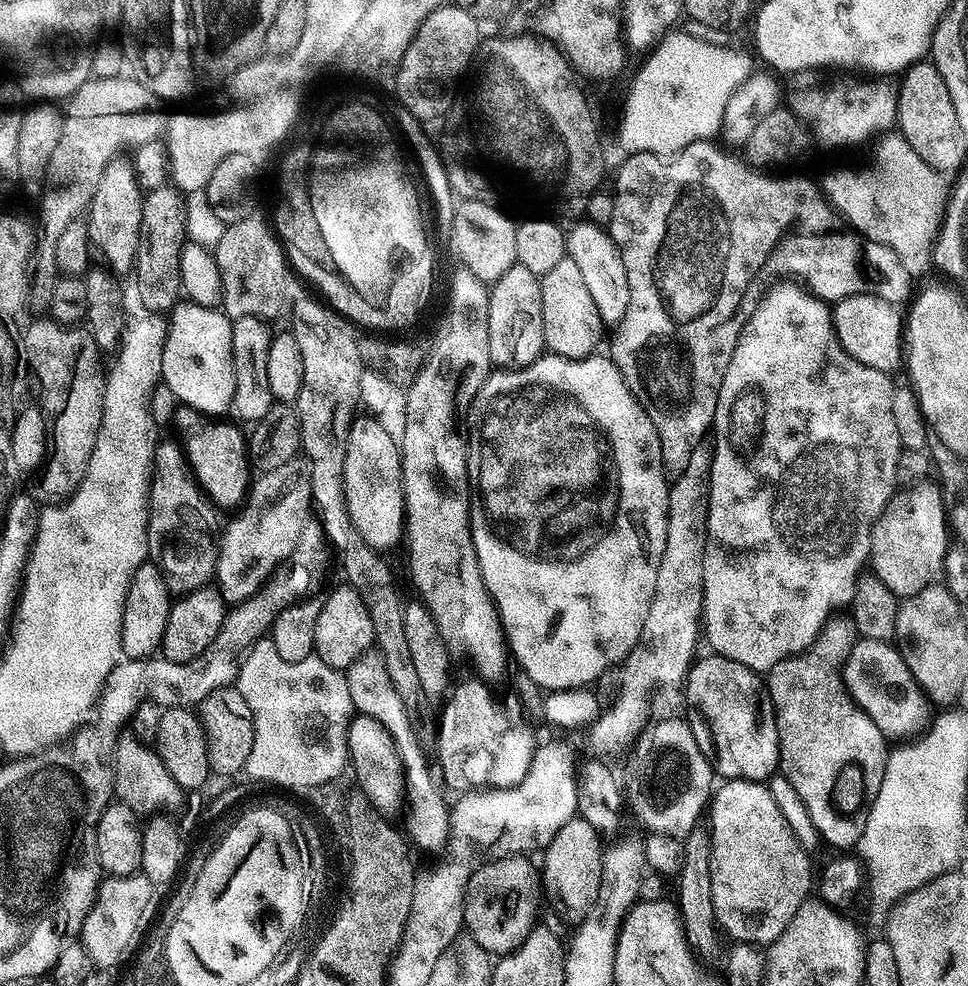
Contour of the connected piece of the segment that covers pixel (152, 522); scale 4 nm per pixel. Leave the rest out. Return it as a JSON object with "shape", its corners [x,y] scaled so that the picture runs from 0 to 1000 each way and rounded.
{"shape":[[[166,445],[157,470],[157,492],[153,494],[153,562],[156,571],[165,576],[175,600],[193,602],[212,595],[222,585],[225,548],[222,543],[219,545],[219,534],[223,531],[223,522],[224,516],[213,506],[194,474],[191,455],[178,446]]]}

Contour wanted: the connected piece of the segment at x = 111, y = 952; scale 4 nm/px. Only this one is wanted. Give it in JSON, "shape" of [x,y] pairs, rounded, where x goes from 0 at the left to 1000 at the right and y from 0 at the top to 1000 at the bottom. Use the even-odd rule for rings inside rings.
{"shape":[[[148,886],[139,888],[112,888],[104,891],[99,914],[89,927],[81,953],[93,968],[96,979],[103,984],[120,984],[123,978],[131,979],[140,970],[151,949],[153,920],[157,917],[159,899]]]}

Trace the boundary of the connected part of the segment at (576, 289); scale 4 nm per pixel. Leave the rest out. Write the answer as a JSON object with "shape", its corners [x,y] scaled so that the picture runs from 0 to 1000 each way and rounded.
{"shape":[[[586,258],[581,266],[574,267],[563,280],[558,281],[558,297],[563,354],[569,360],[586,365],[604,365],[613,360],[619,354],[616,352],[626,330],[618,318],[618,310],[614,310],[614,302],[610,302],[610,294],[597,275],[597,269]]]}

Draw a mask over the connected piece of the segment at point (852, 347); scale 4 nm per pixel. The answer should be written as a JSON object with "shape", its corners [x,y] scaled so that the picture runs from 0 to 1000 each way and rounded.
{"shape":[[[894,298],[892,300],[875,300],[872,304],[863,305],[858,313],[860,330],[864,332],[864,342],[869,351],[886,367],[899,371],[908,377],[925,378],[926,372],[932,369],[932,316],[927,309],[915,306],[911,302]]]}

